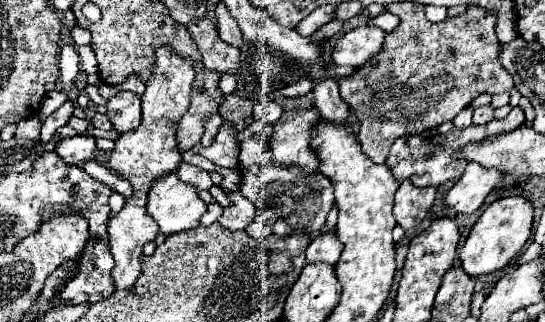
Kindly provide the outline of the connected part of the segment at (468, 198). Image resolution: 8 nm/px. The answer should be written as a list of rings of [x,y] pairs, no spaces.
[[[467,164],[463,176],[445,196],[445,206],[453,208],[457,214],[473,214],[481,208],[487,194],[503,178],[501,172],[487,170],[479,164]]]

